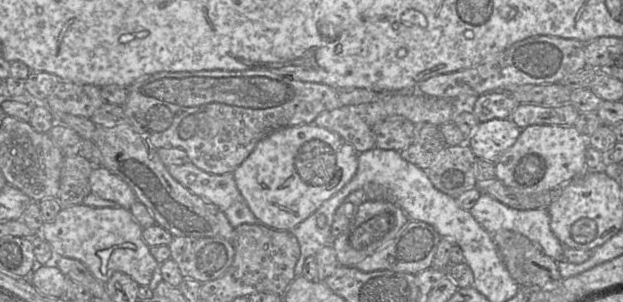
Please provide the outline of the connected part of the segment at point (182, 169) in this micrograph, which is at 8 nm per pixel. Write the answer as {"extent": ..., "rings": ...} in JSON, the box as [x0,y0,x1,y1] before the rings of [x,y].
{"extent":[167,162,260,228],"rings":[[[191,162],[170,165],[167,170],[189,191],[217,205],[232,227],[236,228],[243,223],[260,223],[238,190],[233,172],[212,174]]]}

